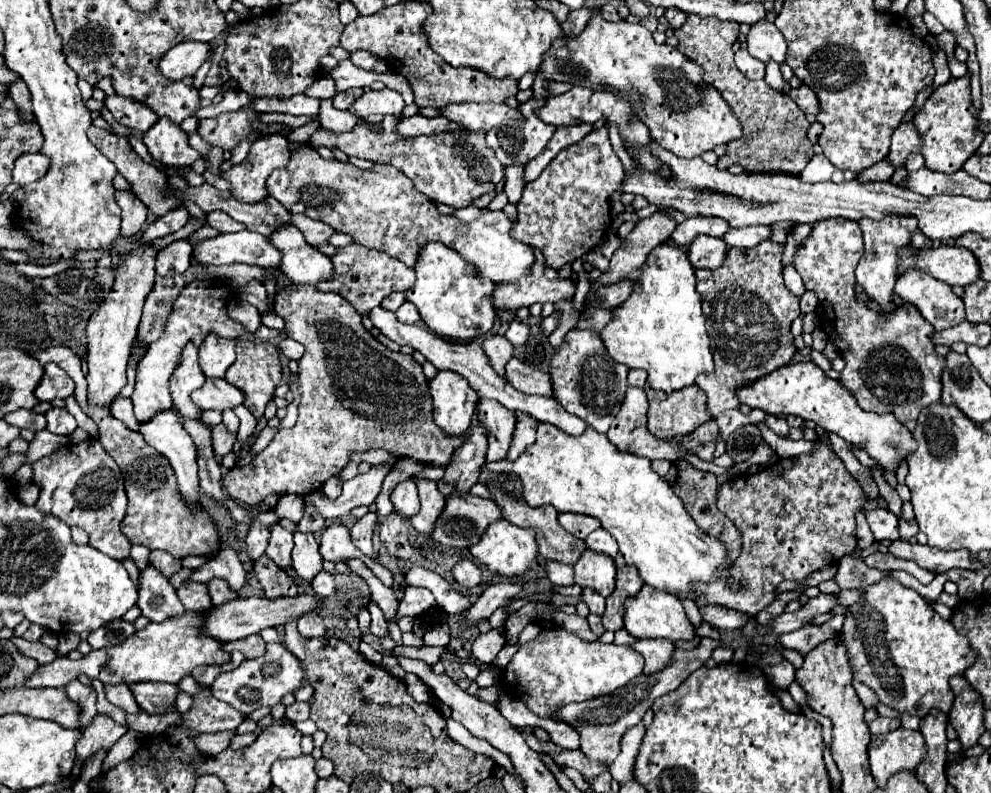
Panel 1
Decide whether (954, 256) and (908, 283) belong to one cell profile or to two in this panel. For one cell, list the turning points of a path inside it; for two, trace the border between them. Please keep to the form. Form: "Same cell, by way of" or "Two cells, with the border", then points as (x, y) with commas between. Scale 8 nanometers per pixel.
Two cells, with the border (898, 277), (901, 277), (907, 270), (916, 268), (952, 287)

